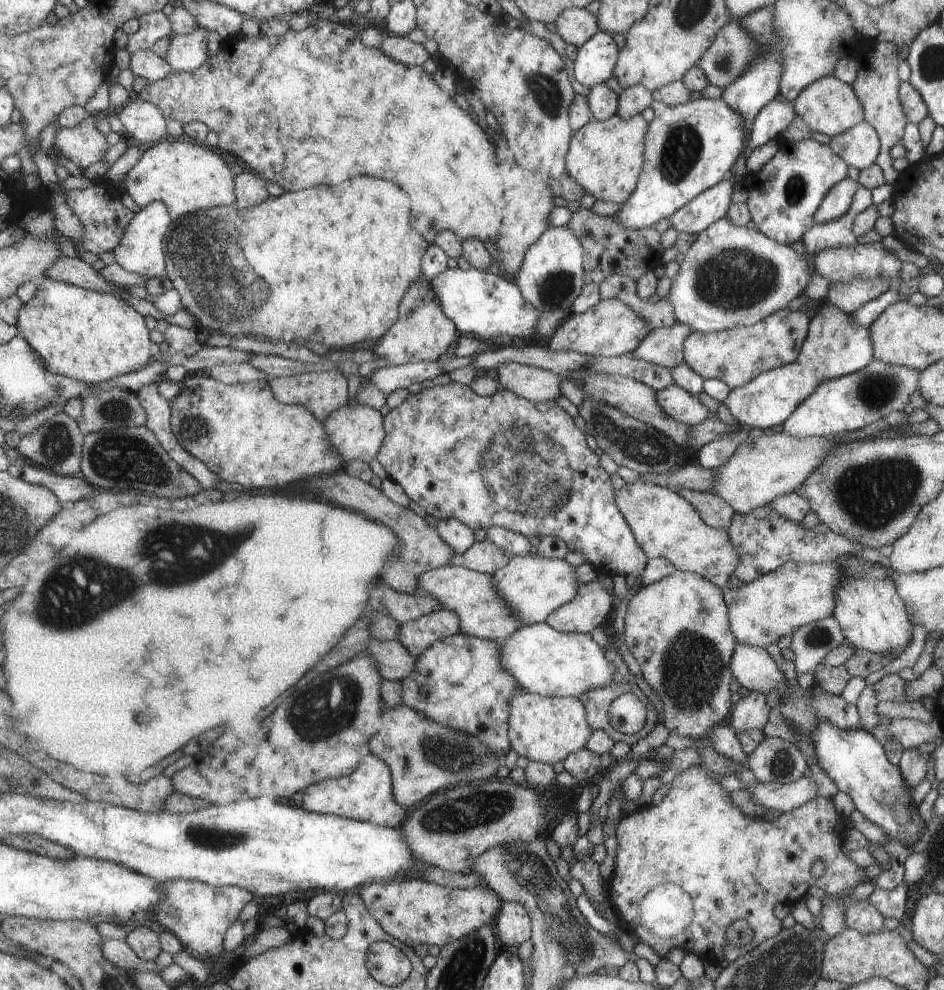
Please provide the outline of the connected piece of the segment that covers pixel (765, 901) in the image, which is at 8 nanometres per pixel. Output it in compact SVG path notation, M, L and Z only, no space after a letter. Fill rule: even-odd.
M698 765L681 772L677 772L668 794L666 794L658 806L648 804L641 808L637 808L632 813L624 814L617 822L617 827L615 828L615 835L617 836L616 838L619 847L616 854L616 866L613 870L612 876L610 876L610 879L608 880L607 899L613 906L614 911L618 912L618 925L620 928L624 932L627 932L628 935L633 935L638 942L642 941L650 945L660 958L664 958L672 947L683 947L686 953L695 953L708 962L721 962L723 960L728 960L728 962L731 963L732 961L736 961L740 957L743 957L752 949L756 949L758 945L762 944L764 941L768 941L770 937L780 933L780 930L782 930L782 924L780 924L780 920L775 917L773 911L776 904L795 904L800 899L804 898L810 886L818 886L818 888L822 888L826 894L836 894L842 892L842 890L848 888L849 886L858 884L858 882L860 885L866 881L872 881L872 879L864 878L865 868L856 866L856 864L854 864L854 862L852 862L852 860L850 860L850 858L848 858L848 856L842 852L842 836L840 836L842 832L838 832L838 830L836 830L836 828L842 828L842 818L840 818L840 814L838 814L838 812L834 814L834 804L832 804L832 800L830 800L830 798L818 796L815 799L806 802L805 805L800 805L791 811L782 812L782 814L779 816L780 826L774 826L774 821L772 819L760 820L760 816L752 818L744 816L744 814L738 810L738 806L732 802L732 798L730 798L728 790L724 790L724 788L722 788L722 786L720 786L716 780L706 775L706 771L707 769L704 766ZM818 858L822 858L822 860L825 861L826 870L821 877L815 878L812 876L812 874L810 874L810 867L812 862L816 862ZM660 883L675 884L680 886L680 888L682 888L682 892L690 894L690 898L692 898L692 905L695 906L695 913L693 914L691 924L686 926L682 932L679 932L676 936L670 938L659 937L658 935L650 932L648 929L645 929L640 918L640 904L642 904L644 896L646 896L646 894L648 894L648 892L650 892L653 888L656 888L656 886L658 886ZM736 918L744 918L744 920L747 920L750 928L752 928L754 931L755 935L746 945L734 945L728 942L728 938L726 938L726 928L728 928L728 926L730 926L730 922L732 922L732 920L736 920Z

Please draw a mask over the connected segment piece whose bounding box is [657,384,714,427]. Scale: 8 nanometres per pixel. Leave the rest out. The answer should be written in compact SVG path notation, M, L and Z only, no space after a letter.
M676 384L657 391L657 401L670 418L679 423L686 423L689 427L714 417L698 398Z

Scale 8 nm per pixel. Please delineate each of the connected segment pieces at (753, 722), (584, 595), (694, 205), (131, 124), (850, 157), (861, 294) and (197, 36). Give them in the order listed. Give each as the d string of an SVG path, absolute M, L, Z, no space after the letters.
M748 691L737 699L730 726L736 733L762 729L769 721L771 707L766 703L766 695L760 691Z
M598 576L580 586L577 596L550 613L545 620L565 633L590 633L612 610L612 594L600 584Z
M722 180L701 192L692 201L669 216L672 227L679 233L700 234L718 219L726 217L732 204L730 196L734 182Z
M142 99L129 101L119 115L126 126L126 135L140 142L159 142L167 138L166 120L161 110Z
M864 120L831 137L829 145L848 165L864 170L877 162L881 139L873 125Z
M880 278L853 279L850 283L832 282L828 285L827 301L851 315L888 289L890 289L889 282Z
M196 27L185 35L171 35L166 62L174 71L191 71L210 57L209 31Z

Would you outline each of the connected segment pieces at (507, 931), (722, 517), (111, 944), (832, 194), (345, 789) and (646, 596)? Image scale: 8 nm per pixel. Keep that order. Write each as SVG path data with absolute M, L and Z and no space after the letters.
M505 901L498 914L496 934L506 948L516 949L516 944L522 944L530 939L530 914L526 907L518 901Z
M680 489L678 494L691 502L704 521L711 527L726 529L732 525L736 511L729 502L712 492L700 492L694 489Z
M105 938L104 948L106 956L118 966L127 968L129 971L154 971L161 974L155 960L142 960L130 948L128 940Z
M850 177L837 182L829 193L825 196L825 200L821 202L820 208L816 212L816 222L825 223L834 220L852 204L854 193L861 187L859 181Z
M372 752L362 757L361 764L353 773L314 783L302 791L303 807L316 814L338 815L387 827L400 827L406 818L406 810L393 795L393 777L389 765Z
M690 571L672 574L645 585L629 601L625 615L624 640L641 666L645 682L650 684L661 700L666 728L672 734L686 738L700 738L709 734L732 710L731 660L738 644L729 621L729 607L724 590Z

